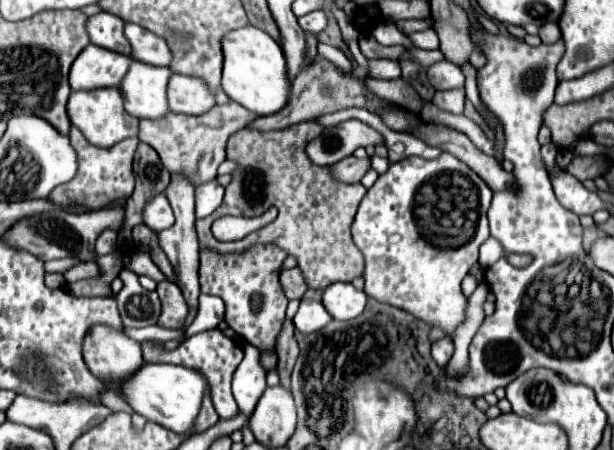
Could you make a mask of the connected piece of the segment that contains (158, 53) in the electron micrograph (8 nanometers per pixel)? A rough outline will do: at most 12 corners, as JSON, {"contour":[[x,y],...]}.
{"contour":[[125,24],[131,58],[169,66],[163,38],[137,24]]}

